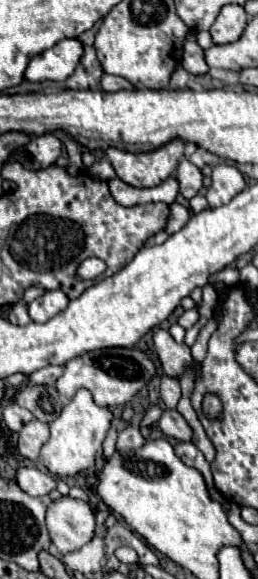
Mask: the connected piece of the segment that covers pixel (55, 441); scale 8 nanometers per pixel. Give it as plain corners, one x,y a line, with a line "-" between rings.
79,389
73,395
73,399
63,407
61,415
51,423
51,437
41,447
41,461
53,475
61,475
61,477
73,477
79,471
89,469
95,463
97,453
101,451
111,421
113,421
113,413
109,409
95,405
91,391

